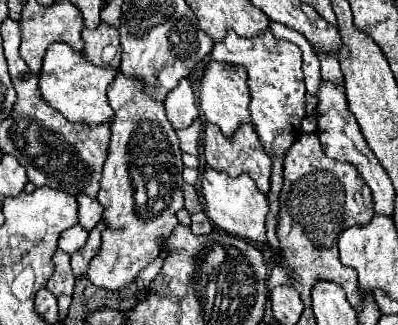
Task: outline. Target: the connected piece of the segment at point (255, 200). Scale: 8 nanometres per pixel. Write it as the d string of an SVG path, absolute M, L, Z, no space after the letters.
M207 167L203 173L203 181L201 181L201 193L205 197L205 207L207 207L205 213L223 231L269 247L267 237L265 237L265 219L269 213L269 201L257 189L257 185L253 183L253 179L249 175L239 175L237 179L231 179L227 173L213 171Z

